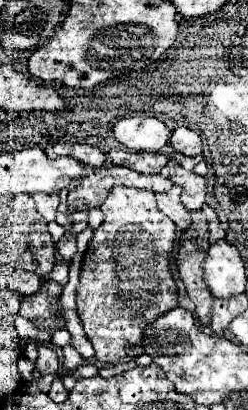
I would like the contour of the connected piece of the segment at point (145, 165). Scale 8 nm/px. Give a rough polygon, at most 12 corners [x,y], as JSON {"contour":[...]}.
{"contour":[[112,149],[112,163],[144,175],[160,173],[168,157]]}

